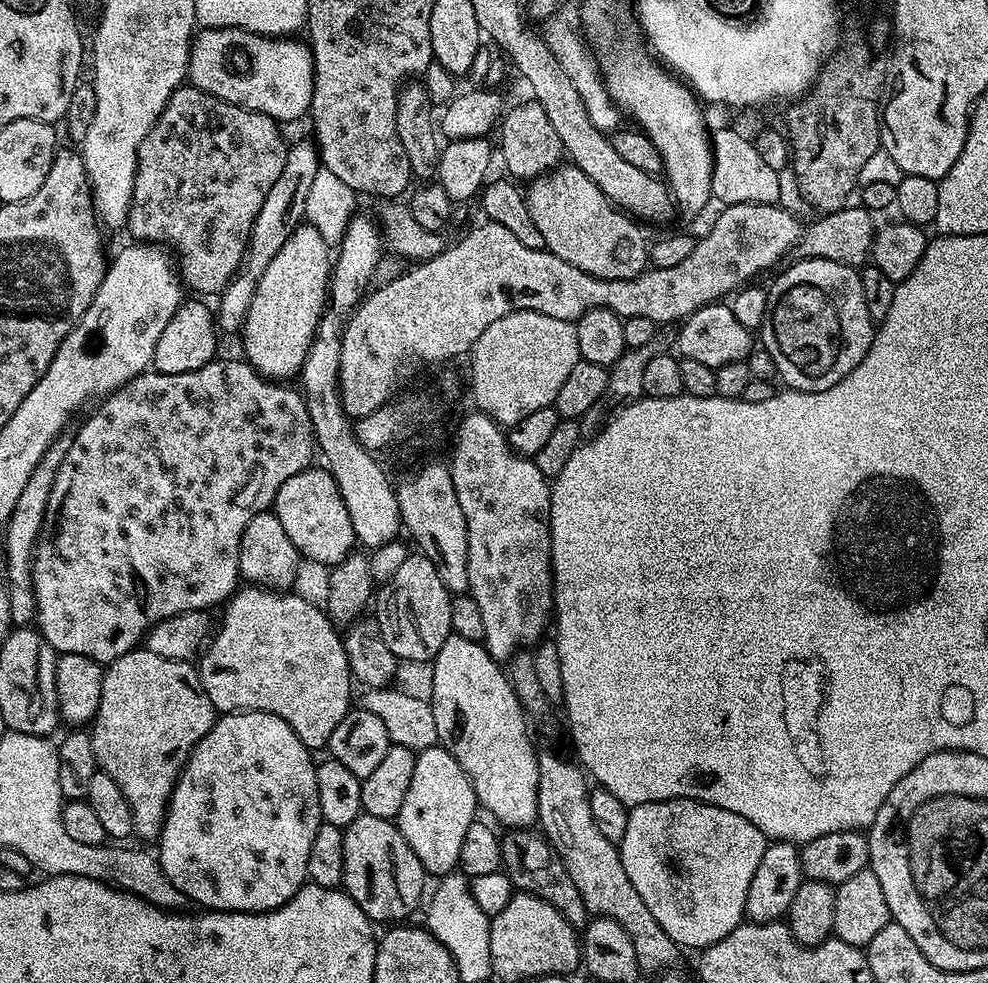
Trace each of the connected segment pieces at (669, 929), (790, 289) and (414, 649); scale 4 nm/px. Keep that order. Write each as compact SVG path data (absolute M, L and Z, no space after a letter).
M663 800L637 804L629 811L626 834L620 839L618 847L622 866L626 866L626 878L630 878L634 890L638 890L638 895L642 897L642 902L646 902L650 914L654 914L658 926L662 926L662 930L666 930L666 934L670 934L670 938L681 949L703 950L714 942L726 938L726 934L730 934L730 930L734 930L745 919L744 907L750 894L750 882L754 882L754 870L758 870L758 862L762 862L762 854L768 849L769 843L768 837L762 834L762 830L758 830L754 822L746 822L742 814L734 814L731 810L722 810L722 806L703 804L697 800Z
M797 259L795 263L790 265L773 284L769 283L767 285L768 305L766 306L766 319L764 319L764 325L758 329L758 340L770 354L770 358L774 358L777 377L781 381L784 379L788 383L785 385L789 389L797 392L821 392L838 382L842 382L842 378L846 378L846 374L850 374L850 370L854 370L858 366L858 362L862 362L862 358L866 358L866 350L870 350L872 345L874 322L866 310L866 298L862 298L860 274L855 267L848 264L840 264L838 261L818 259Z
M409 554L394 578L379 585L374 596L374 618L382 630L382 638L386 638L386 646L390 646L397 661L413 660L420 664L423 660L431 662L436 659L438 650L442 650L442 642L453 635L450 626L452 598L453 593L442 586L434 562L422 554Z

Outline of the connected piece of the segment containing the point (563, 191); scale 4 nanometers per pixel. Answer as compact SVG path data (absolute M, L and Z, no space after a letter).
M564 162L537 176L527 185L526 199L530 218L534 218L544 239L544 248L562 258L562 262L607 280L629 280L649 267L650 240L644 237L640 229L643 227L609 202L575 164Z

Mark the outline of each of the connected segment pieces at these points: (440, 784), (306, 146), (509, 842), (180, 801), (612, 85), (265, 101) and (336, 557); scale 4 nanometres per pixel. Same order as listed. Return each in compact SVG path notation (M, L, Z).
M435 746L416 752L414 762L414 778L410 778L410 790L406 790L406 798L402 801L402 810L394 821L402 838L418 854L418 862L422 862L425 873L439 878L457 871L462 842L466 838L466 830L477 819L478 805L474 786L470 778L458 766L458 762L444 747Z
M311 139L300 140L289 147L286 166L282 166L282 174L278 174L274 186L270 186L270 194L266 194L266 202L262 202L262 210L258 212L258 218L248 239L248 249L244 252L236 275L223 292L219 293L220 309L217 307L214 315L221 333L239 333L243 329L250 302L254 298L254 290L262 274L266 274L266 266L270 266L270 262L274 262L274 254L278 254L278 250L286 246L286 238L290 238L290 234L294 234L294 230L305 223L307 198L312 193L314 178L321 167L319 151Z
M513 828L502 836L502 868L512 880L513 889L529 892L546 902L550 902L572 924L580 930L588 924L590 913L582 902L582 894L578 894L578 886L570 882L570 874L566 874L566 866L559 854L552 849L548 837L532 828Z
M229 712L194 746L164 811L158 859L166 878L193 905L213 912L272 912L308 880L310 845L322 823L313 753L269 712Z
M630 48L614 49L608 61L603 61L602 81L619 111L625 117L633 116L635 127L645 132L658 148L664 163L663 175L679 211L681 208L686 215L696 216L714 200L710 128L704 125L704 116L700 113L702 104L696 93L648 56Z
M242 28L201 29L193 37L187 77L204 93L264 113L280 124L305 117L312 107L312 52L296 38L256 35Z
M309 466L286 478L276 495L274 511L290 542L294 542L305 561L313 560L314 563L325 566L337 564L348 557L357 543L340 487L332 473L323 466Z

